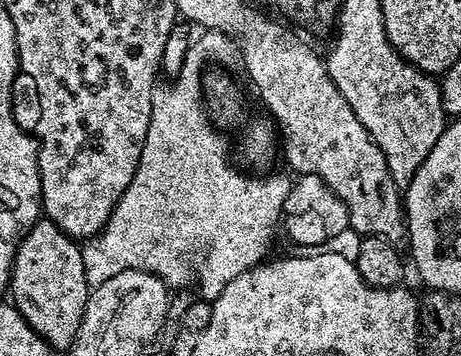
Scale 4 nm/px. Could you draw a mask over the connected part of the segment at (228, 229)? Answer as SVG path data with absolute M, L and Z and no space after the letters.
M206 31L203 39L195 42L188 49L184 65L180 69L178 75L173 76L163 85L155 86L154 96L152 97L152 113L150 114L150 124L148 125L148 137L146 144L142 146L142 156L138 162L136 173L132 177L132 185L128 185L128 189L124 189L124 193L120 197L120 201L116 205L116 209L112 213L112 217L108 217L108 221L104 225L102 232L92 239L87 239L81 244L82 256L84 257L84 277L88 281L88 285L93 289L104 285L104 281L109 281L112 277L116 277L116 273L124 273L125 271L147 271L156 277L160 277L165 281L167 288L170 289L186 289L198 279L198 271L202 271L206 267L206 291L207 296L213 297L219 295L224 289L224 285L228 281L232 281L240 273L249 271L252 267L257 267L263 262L266 250L270 247L270 242L274 239L274 230L279 230L282 221L282 210L284 209L284 201L286 194L290 192L291 176L286 175L266 175L270 173L247 173L245 170L237 171L230 164L230 151L226 148L226 139L213 127L212 116L204 102L202 94L202 77L204 68L207 66L206 58L211 55L214 59L226 63L230 59L230 51L232 55L232 40L226 35L221 35L218 31Z

